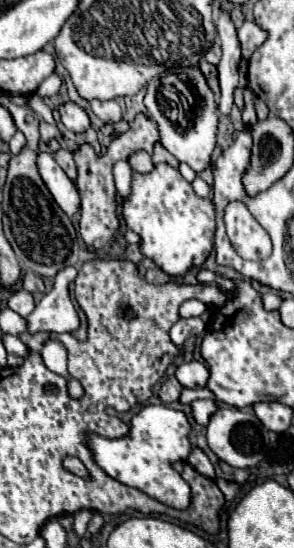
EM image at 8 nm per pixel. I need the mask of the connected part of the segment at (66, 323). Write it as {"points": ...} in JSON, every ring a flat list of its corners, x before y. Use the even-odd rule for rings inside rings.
{"points":[[68,267,64,269,64,281,54,281,54,287,50,293,42,297,42,301,34,307,34,311,26,317,28,321,28,333,72,333,78,329,80,321,76,315,76,309,68,295,68,285,76,279,76,269]]}

